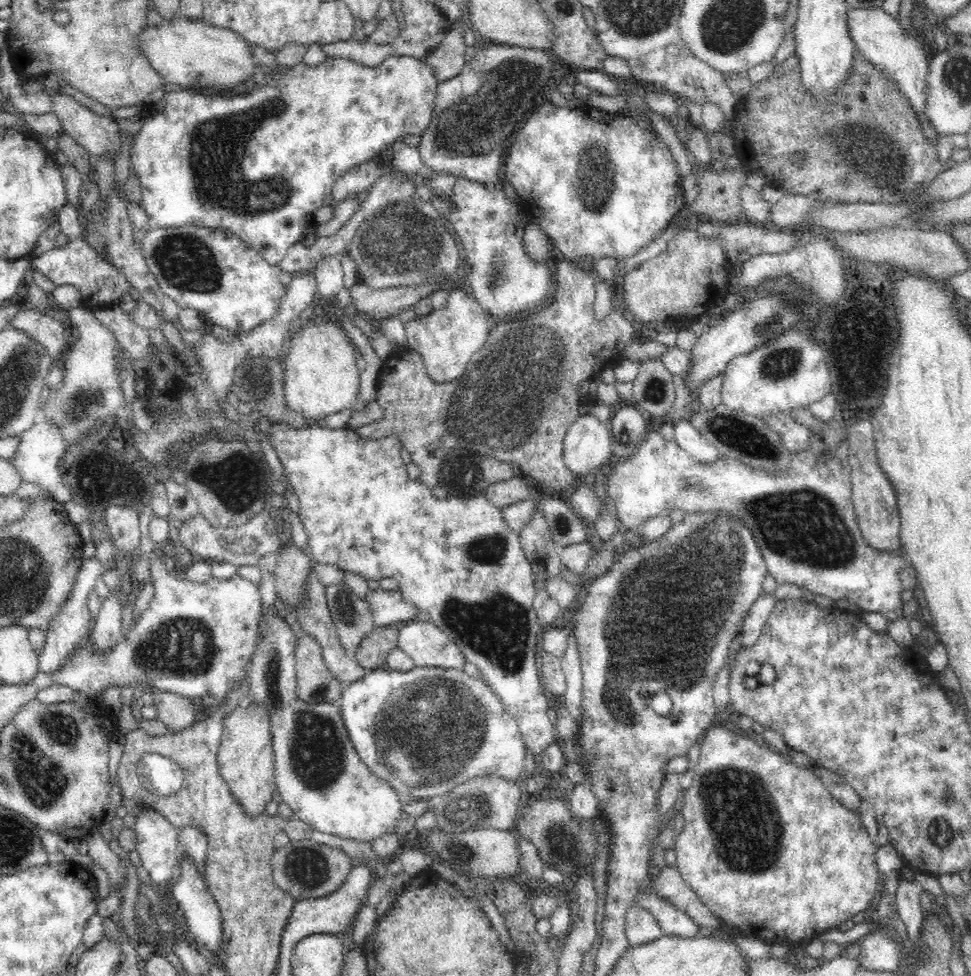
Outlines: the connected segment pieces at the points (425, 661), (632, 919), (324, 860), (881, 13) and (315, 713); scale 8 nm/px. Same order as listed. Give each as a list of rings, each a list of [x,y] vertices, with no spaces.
[[[430,620],[400,624],[397,647],[413,660],[415,667],[462,669],[466,662],[455,641]]]
[[[636,900],[632,902],[632,906],[628,910],[625,934],[629,947],[649,944],[650,941],[660,939],[665,935],[655,917],[639,906]]]
[[[302,837],[291,840],[281,849],[274,851],[271,858],[274,884],[299,902],[328,896],[344,884],[354,866],[354,861],[343,849],[334,845],[318,844],[314,840]]]
[[[883,7],[848,8],[847,14],[848,29],[850,29],[855,48],[862,51],[864,58],[878,70],[882,70],[888,77],[892,77],[897,89],[908,98],[912,110],[916,114],[925,113],[926,102],[930,96],[927,74],[932,47],[926,44],[921,37],[906,35],[899,20],[888,15]]]
[[[262,605],[260,610],[257,645],[250,662],[250,680],[244,703],[261,706],[267,710],[272,731],[275,782],[282,802],[290,806],[294,817],[298,817],[314,830],[358,842],[374,840],[388,832],[396,833],[398,820],[402,816],[403,802],[392,785],[376,776],[362,761],[349,742],[341,719],[339,703],[307,703],[298,699],[295,693],[296,635],[290,625],[274,611],[273,605]]]

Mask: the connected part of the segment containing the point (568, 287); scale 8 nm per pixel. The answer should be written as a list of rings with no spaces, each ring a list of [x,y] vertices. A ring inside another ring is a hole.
[[[556,256],[556,280],[554,281],[556,281],[558,286],[554,297],[551,299],[551,304],[547,308],[541,311],[531,311],[526,318],[516,320],[516,322],[508,322],[508,324],[506,324],[506,320],[508,319],[505,319],[503,321],[496,321],[493,324],[484,346],[471,356],[466,370],[461,377],[456,377],[447,383],[434,383],[433,380],[429,378],[423,360],[418,352],[412,349],[401,349],[397,353],[394,352],[394,354],[384,361],[379,376],[376,402],[382,407],[384,416],[376,422],[359,426],[357,429],[354,429],[353,432],[360,437],[374,440],[380,440],[380,438],[385,438],[386,436],[390,436],[390,434],[396,434],[401,438],[401,442],[403,443],[402,447],[406,448],[406,451],[410,453],[412,458],[411,463],[416,464],[421,469],[419,480],[431,489],[438,484],[438,472],[440,472],[447,453],[451,449],[459,447],[467,449],[468,451],[474,451],[480,455],[496,458],[504,463],[510,463],[517,469],[517,472],[522,472],[522,474],[526,476],[526,479],[529,480],[544,497],[566,498],[567,494],[570,494],[570,490],[572,490],[578,482],[575,475],[568,471],[564,461],[564,437],[566,437],[571,424],[580,416],[578,413],[578,405],[581,403],[578,395],[579,386],[580,384],[584,384],[588,379],[598,377],[606,366],[612,366],[613,369],[614,366],[618,364],[620,352],[632,342],[630,336],[632,336],[632,332],[634,332],[634,322],[624,320],[624,316],[622,316],[622,314],[616,314],[616,312],[612,312],[612,314],[606,313],[601,319],[596,317],[595,298],[597,283],[596,278],[592,276],[591,269],[582,269],[574,261],[568,260],[567,257]]]

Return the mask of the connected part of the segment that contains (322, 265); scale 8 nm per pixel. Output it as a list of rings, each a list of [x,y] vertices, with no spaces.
[[[324,256],[314,268],[319,299],[334,296],[344,288],[342,262],[340,256]]]

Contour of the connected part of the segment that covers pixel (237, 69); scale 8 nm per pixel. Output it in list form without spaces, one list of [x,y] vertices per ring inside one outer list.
[[[179,16],[163,20],[160,27],[148,25],[137,37],[139,49],[148,64],[160,73],[165,83],[178,84],[182,88],[228,91],[246,82],[259,62],[252,55],[250,43],[236,32],[212,27],[202,20]]]

